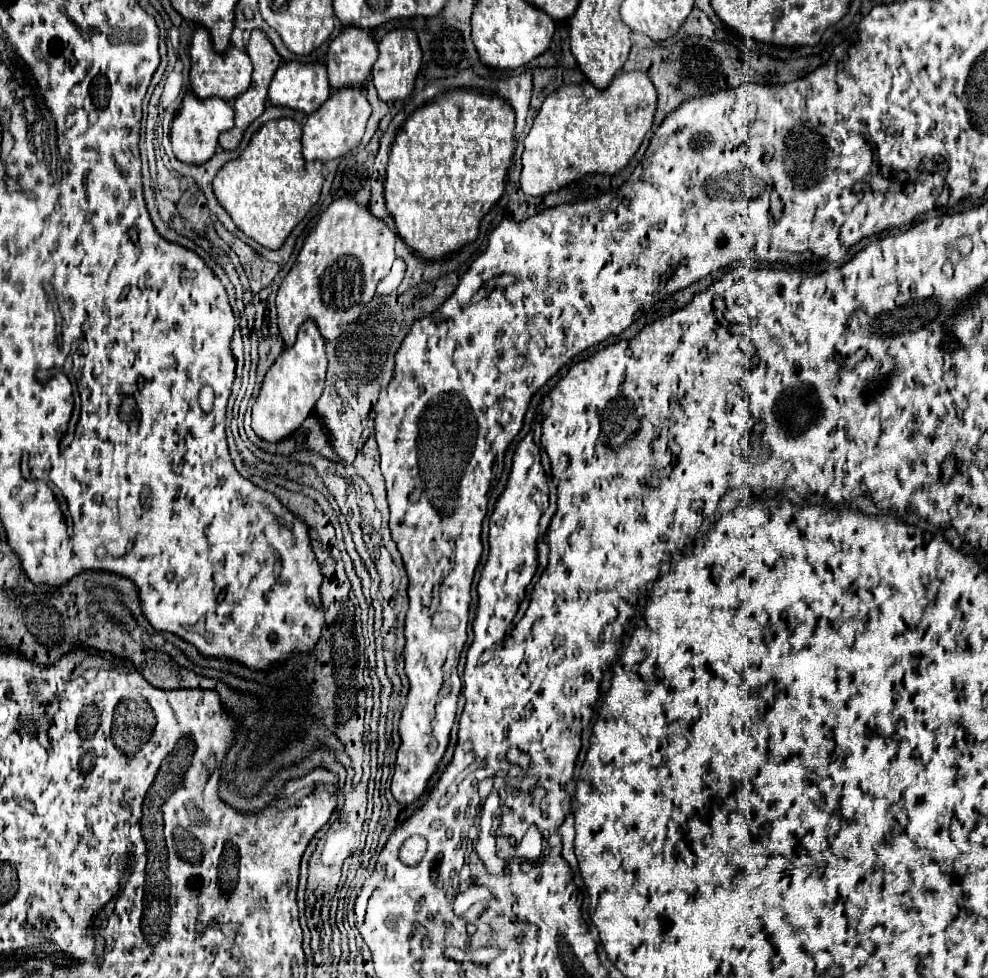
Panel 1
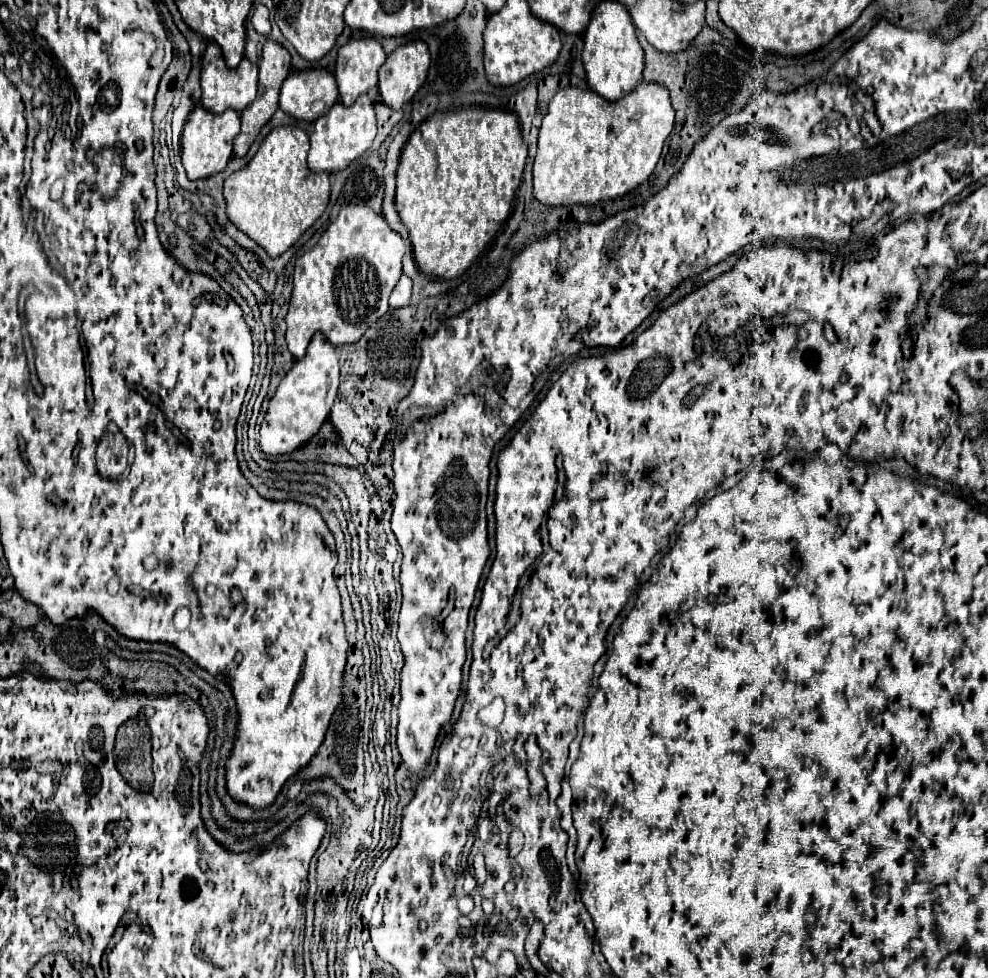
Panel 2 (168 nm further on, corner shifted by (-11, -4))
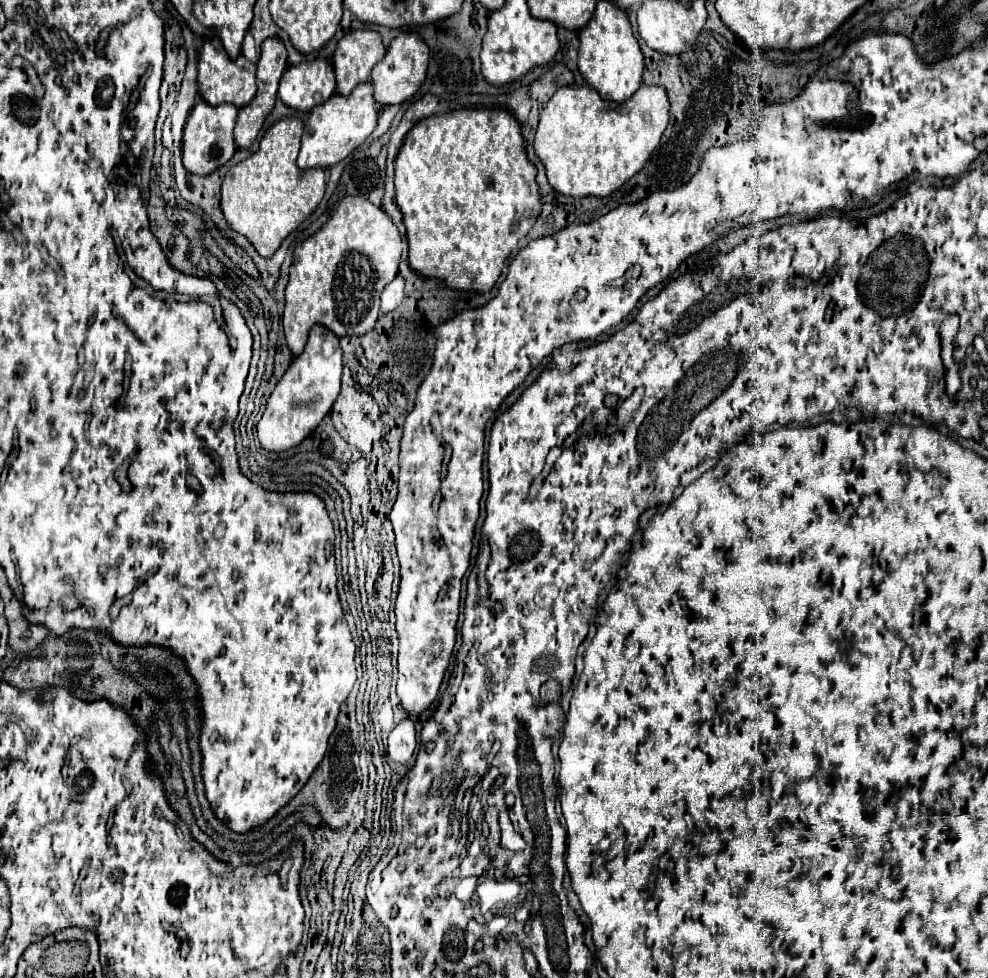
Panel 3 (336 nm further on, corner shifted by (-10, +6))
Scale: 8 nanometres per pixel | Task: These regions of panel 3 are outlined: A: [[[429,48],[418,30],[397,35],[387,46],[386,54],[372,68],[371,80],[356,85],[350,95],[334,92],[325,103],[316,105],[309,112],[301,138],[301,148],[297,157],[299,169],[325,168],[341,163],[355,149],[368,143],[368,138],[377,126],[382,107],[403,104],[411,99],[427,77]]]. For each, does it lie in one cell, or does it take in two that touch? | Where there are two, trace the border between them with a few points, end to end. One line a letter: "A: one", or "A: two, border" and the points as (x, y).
A: two, border (371, 80), (373, 98), (382, 106)

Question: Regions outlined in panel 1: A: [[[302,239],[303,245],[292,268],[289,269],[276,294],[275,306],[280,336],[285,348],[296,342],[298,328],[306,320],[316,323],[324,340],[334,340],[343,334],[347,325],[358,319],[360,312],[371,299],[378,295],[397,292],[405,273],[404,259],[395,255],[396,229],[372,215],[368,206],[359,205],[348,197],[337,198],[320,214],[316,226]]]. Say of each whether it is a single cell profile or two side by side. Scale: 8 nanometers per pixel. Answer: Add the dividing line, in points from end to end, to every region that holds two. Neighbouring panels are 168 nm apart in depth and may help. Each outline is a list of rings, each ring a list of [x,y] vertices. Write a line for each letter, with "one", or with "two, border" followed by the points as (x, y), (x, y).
A: two, border (396, 257), (387, 273), (377, 283), (376, 293)

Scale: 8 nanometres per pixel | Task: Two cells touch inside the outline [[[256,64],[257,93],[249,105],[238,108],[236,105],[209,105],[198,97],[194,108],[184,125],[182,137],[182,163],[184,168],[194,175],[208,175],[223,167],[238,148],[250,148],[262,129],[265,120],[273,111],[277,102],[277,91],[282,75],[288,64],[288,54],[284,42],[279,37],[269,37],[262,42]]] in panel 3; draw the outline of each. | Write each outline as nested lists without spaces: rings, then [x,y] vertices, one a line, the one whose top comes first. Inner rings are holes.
[[[269,37],[262,42],[258,62],[256,64],[257,93],[249,105],[239,108],[238,118],[233,129],[233,137],[237,148],[250,148],[262,129],[265,120],[273,111],[277,102],[277,91],[282,75],[285,73],[288,64],[288,54],[284,42],[279,37]]]
[[[200,97],[193,107],[184,125],[181,141],[182,163],[189,173],[204,176],[223,167],[238,149],[233,137],[233,129],[239,108],[231,104],[209,105]]]

